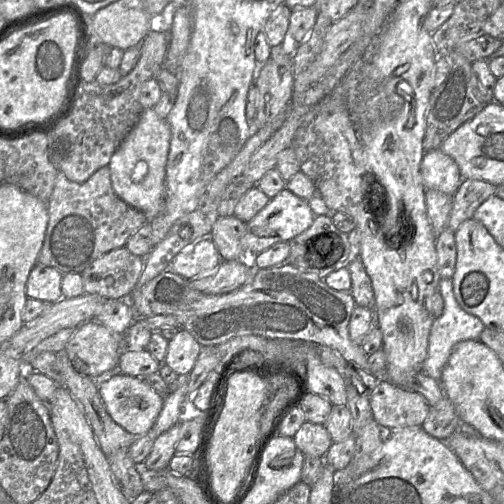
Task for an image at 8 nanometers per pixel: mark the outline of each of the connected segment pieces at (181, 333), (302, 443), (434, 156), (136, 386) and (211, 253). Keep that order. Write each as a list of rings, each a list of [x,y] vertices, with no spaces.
[[[179,329],[168,341],[164,364],[178,375],[189,374],[201,352],[202,346],[186,330]]]
[[[308,421],[302,424],[293,440],[304,455],[319,458],[324,458],[333,443],[325,425]]]
[[[440,148],[424,153],[421,174],[426,189],[435,189],[451,196],[463,180],[456,162]]]
[[[118,370],[103,377],[98,389],[109,416],[135,437],[142,436],[151,430],[163,408],[164,398],[141,377],[125,375]]]
[[[205,237],[179,252],[171,261],[168,270],[186,280],[191,280],[211,273],[222,261],[211,237]]]

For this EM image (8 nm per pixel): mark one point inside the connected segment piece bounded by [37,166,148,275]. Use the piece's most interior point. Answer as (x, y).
(86, 220)

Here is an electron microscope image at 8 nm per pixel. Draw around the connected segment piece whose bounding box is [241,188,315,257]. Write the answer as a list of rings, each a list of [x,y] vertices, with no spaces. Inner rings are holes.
[[[287,188],[283,189],[246,223],[246,231],[241,239],[244,257],[256,255],[278,242],[289,242],[308,229],[312,225],[314,217],[308,201],[296,196]]]

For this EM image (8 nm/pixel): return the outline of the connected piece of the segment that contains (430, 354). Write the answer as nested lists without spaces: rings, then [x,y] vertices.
[[[441,278],[438,284],[438,292],[444,301],[443,313],[435,318],[430,329],[427,356],[422,365],[422,372],[440,382],[441,374],[450,356],[452,348],[460,341],[479,340],[485,326],[482,321],[461,308],[455,299],[452,279]]]

